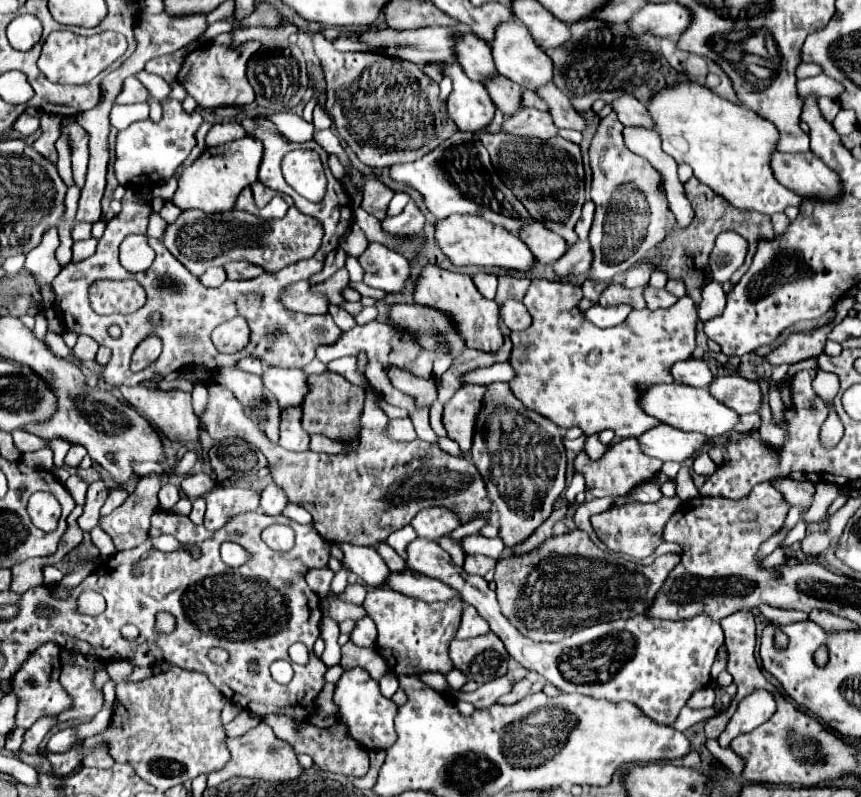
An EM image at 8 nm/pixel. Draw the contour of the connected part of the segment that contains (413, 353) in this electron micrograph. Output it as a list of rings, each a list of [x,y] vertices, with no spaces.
[[[371,321],[371,323],[363,325],[363,327],[357,325],[357,327],[353,327],[351,331],[341,333],[341,337],[335,341],[335,345],[319,345],[319,347],[315,349],[315,357],[317,357],[319,361],[323,361],[323,363],[329,363],[329,361],[339,359],[339,357],[343,357],[343,355],[359,355],[359,353],[365,353],[367,359],[369,359],[365,377],[367,377],[367,381],[373,385],[373,389],[377,391],[377,395],[383,397],[385,401],[397,405],[397,407],[407,407],[407,409],[409,409],[409,417],[411,417],[411,421],[413,421],[413,425],[415,425],[417,437],[423,439],[423,441],[429,441],[429,443],[437,443],[437,435],[433,433],[433,429],[431,429],[431,425],[429,425],[429,409],[421,409],[421,411],[415,409],[413,401],[411,401],[407,395],[395,391],[395,389],[389,385],[389,379],[387,379],[387,373],[385,373],[389,365],[397,365],[397,367],[403,367],[403,369],[407,369],[407,371],[411,371],[411,373],[415,373],[415,375],[433,377],[433,375],[431,375],[433,351],[423,351],[423,349],[413,341],[413,337],[411,337],[409,333],[401,333],[401,331],[393,329],[391,325],[387,325],[387,323],[377,323],[377,321]]]

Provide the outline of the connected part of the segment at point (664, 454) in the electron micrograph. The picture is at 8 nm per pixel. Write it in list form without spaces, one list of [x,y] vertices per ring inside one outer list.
[[[661,423],[639,437],[639,449],[655,459],[681,463],[699,451],[705,441],[707,437],[701,433],[685,433]]]

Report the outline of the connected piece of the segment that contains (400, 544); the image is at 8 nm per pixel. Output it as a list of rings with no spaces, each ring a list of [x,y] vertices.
[[[407,525],[407,527],[403,527],[403,529],[395,531],[395,533],[391,533],[386,539],[386,542],[403,558],[403,560],[406,560],[407,545],[409,545],[415,537],[417,537],[417,535],[415,535],[415,529],[413,529],[411,525]]]

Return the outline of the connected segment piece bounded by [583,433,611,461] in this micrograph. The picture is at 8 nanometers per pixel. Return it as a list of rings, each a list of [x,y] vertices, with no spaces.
[[[595,433],[595,435],[589,435],[589,437],[587,437],[583,451],[589,455],[589,459],[591,459],[591,461],[599,461],[599,459],[607,453],[607,449],[609,449],[609,447],[611,447],[611,445],[601,443],[601,441],[599,441],[599,435]]]

